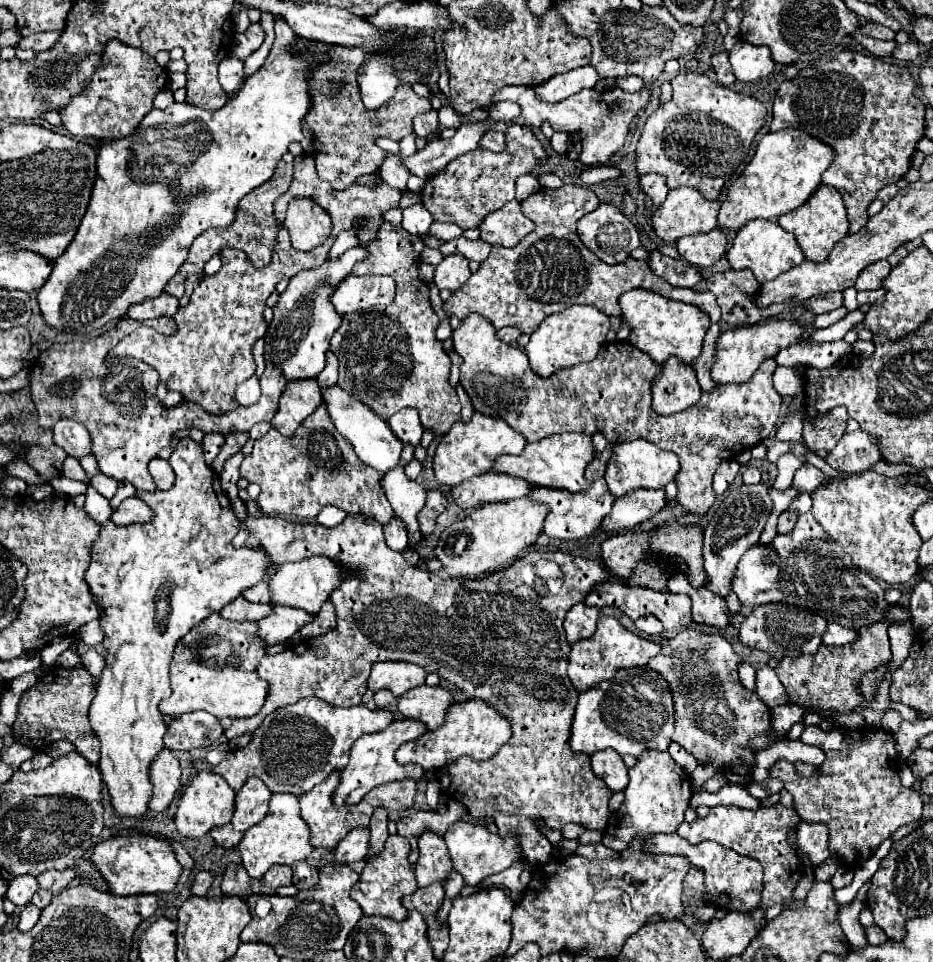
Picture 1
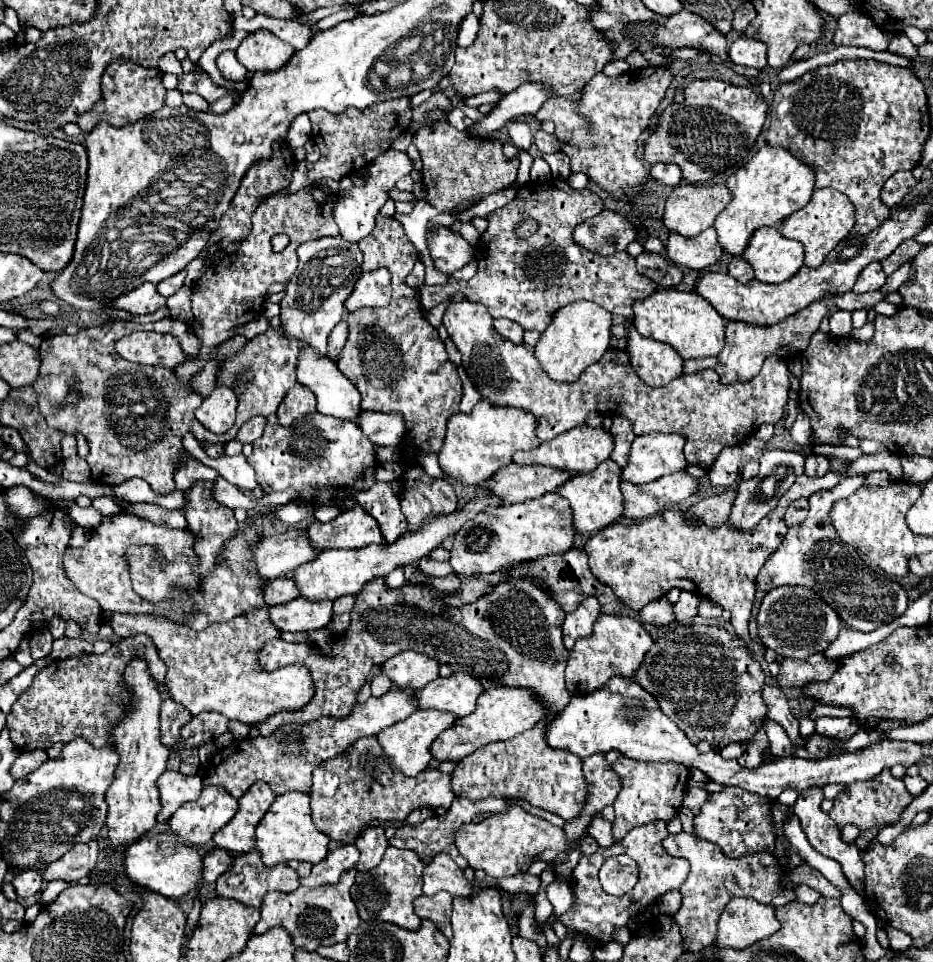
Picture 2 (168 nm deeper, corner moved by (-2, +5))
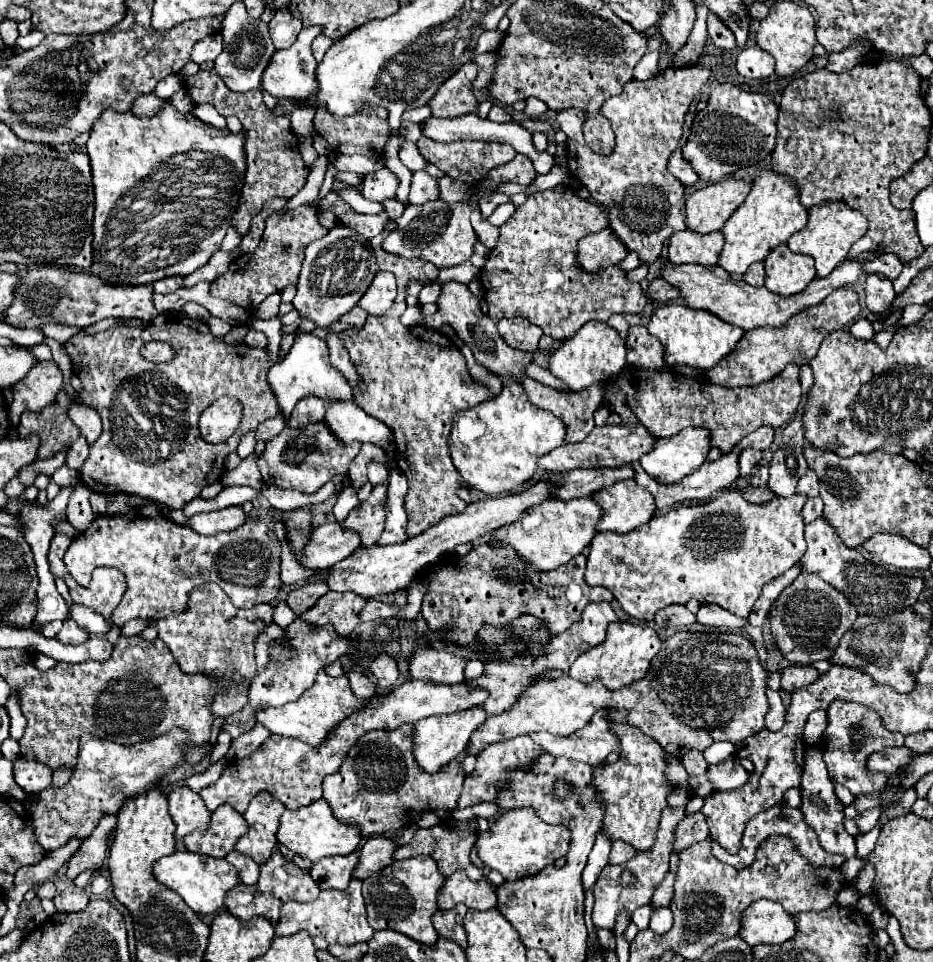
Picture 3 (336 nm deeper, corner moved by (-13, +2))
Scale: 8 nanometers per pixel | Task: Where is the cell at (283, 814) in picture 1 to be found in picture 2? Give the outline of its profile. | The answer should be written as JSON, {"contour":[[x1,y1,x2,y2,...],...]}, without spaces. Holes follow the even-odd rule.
{"contour":[[284,793,278,795,276,801,278,801,278,813,268,811,260,821,260,825,256,827,256,849,260,849,266,867,272,867,276,863,286,863,290,859,308,861,312,865,320,863,328,855,330,837,318,831,316,825,312,823,310,797,304,793]]}

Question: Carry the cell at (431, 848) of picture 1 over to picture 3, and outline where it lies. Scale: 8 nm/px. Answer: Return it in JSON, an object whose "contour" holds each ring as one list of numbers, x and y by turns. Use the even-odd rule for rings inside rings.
{"contour":[[457,870,445,878,445,884,437,896,437,904,439,908,449,910,459,902,471,910,489,910,497,906,497,896,487,880,473,882,467,878,465,870]]}

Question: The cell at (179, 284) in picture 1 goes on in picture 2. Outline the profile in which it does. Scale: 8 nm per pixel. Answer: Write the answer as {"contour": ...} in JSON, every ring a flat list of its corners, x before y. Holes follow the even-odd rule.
{"contour":[[180,271,180,273,176,273,176,275,172,275,172,277,164,279,164,281,160,281,156,285,156,291,162,297,170,297,170,295,174,295,184,285,184,279,186,279,186,271]]}

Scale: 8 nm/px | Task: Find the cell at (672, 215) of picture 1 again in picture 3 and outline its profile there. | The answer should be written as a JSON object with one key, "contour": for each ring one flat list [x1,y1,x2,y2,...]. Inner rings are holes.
{"contour":[[723,180,695,190,685,202,687,228,699,234,721,230,725,220,745,202,749,190,751,184,743,180]]}

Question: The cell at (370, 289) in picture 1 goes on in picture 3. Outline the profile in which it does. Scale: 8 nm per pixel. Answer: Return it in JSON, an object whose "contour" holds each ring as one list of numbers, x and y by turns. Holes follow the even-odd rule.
{"contour":[[377,272,365,296,359,300,359,306,371,316,381,316,391,308,395,294,397,294,395,276,391,272]]}

